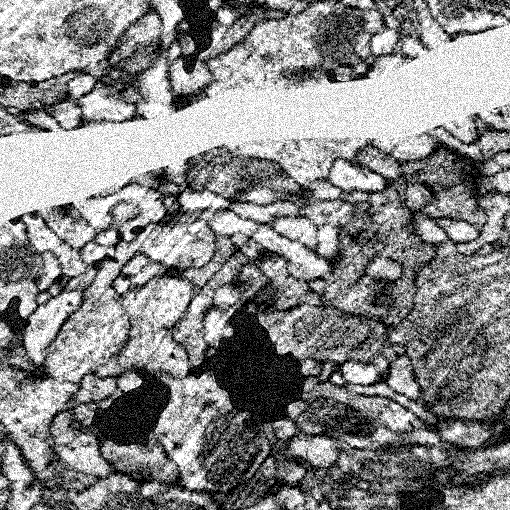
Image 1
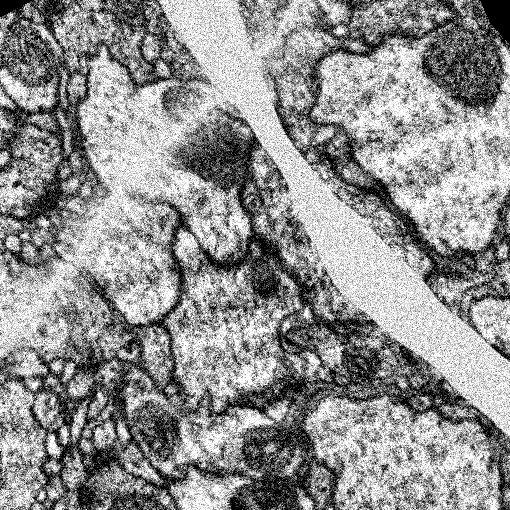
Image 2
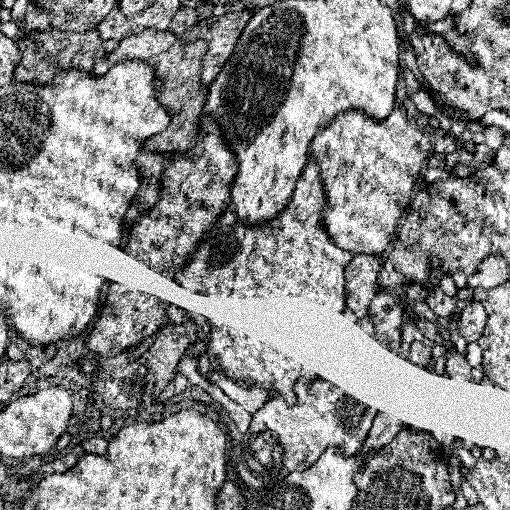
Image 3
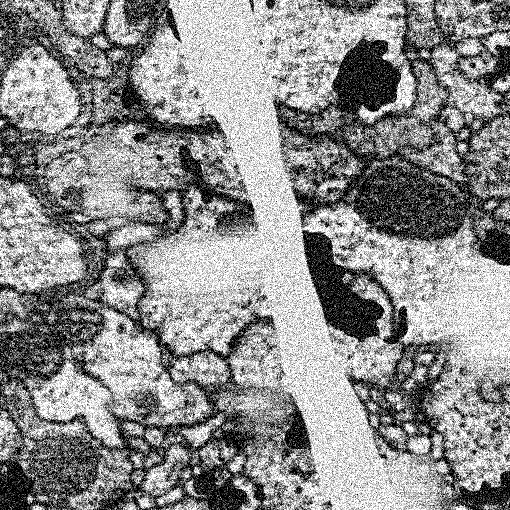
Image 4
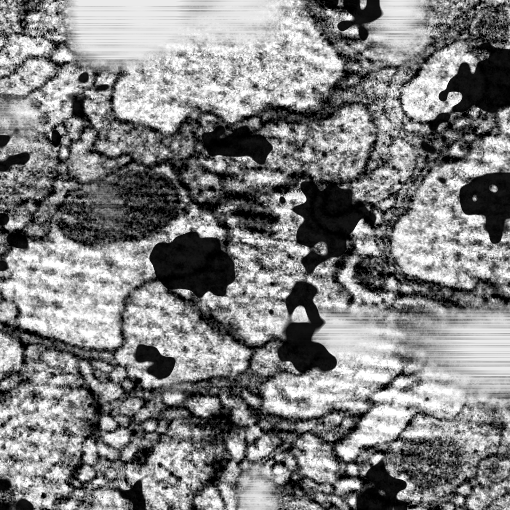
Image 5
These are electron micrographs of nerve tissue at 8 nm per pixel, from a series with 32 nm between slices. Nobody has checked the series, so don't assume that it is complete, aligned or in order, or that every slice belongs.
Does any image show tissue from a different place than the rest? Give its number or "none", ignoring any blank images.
1

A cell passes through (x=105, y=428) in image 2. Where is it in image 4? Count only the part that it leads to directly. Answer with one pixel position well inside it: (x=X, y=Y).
(x=154, y=436)

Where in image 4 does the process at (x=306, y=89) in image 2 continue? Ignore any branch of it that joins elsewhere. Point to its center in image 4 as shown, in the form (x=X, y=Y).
(x=413, y=129)

